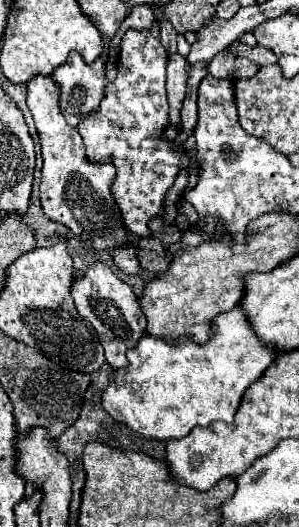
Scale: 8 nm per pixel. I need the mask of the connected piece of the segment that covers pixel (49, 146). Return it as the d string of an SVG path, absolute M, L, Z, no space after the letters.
M38 74L28 80L28 108L34 116L36 130L42 146L42 182L40 202L50 220L62 222L82 240L90 238L96 250L112 250L134 236L124 228L120 210L110 194L110 182L114 180L114 166L90 162L84 152L82 136L72 128L60 112L60 88L52 76Z

